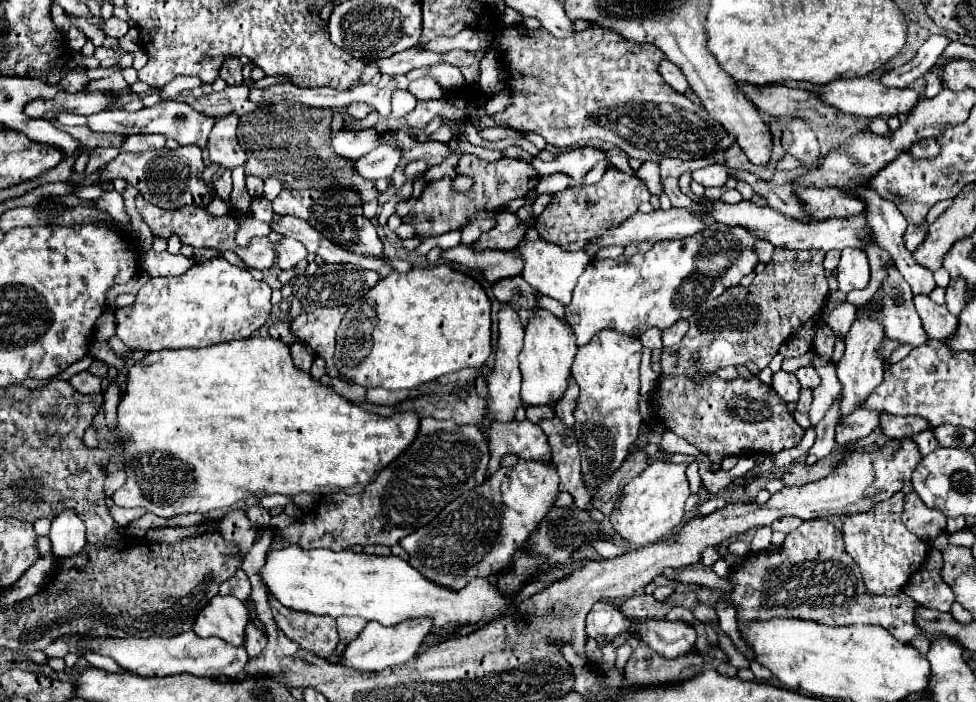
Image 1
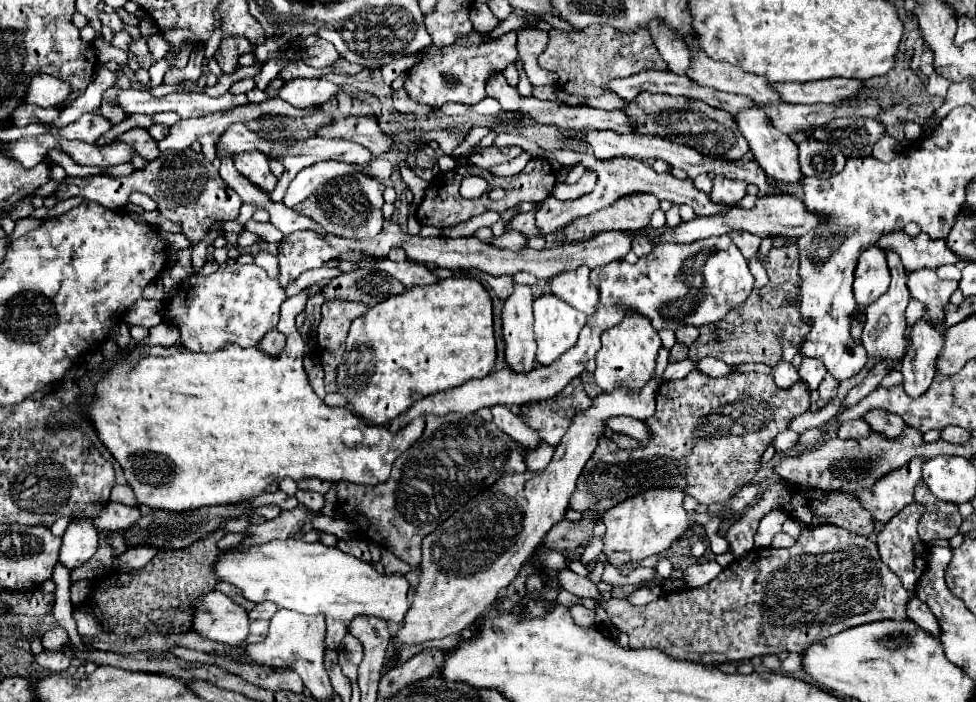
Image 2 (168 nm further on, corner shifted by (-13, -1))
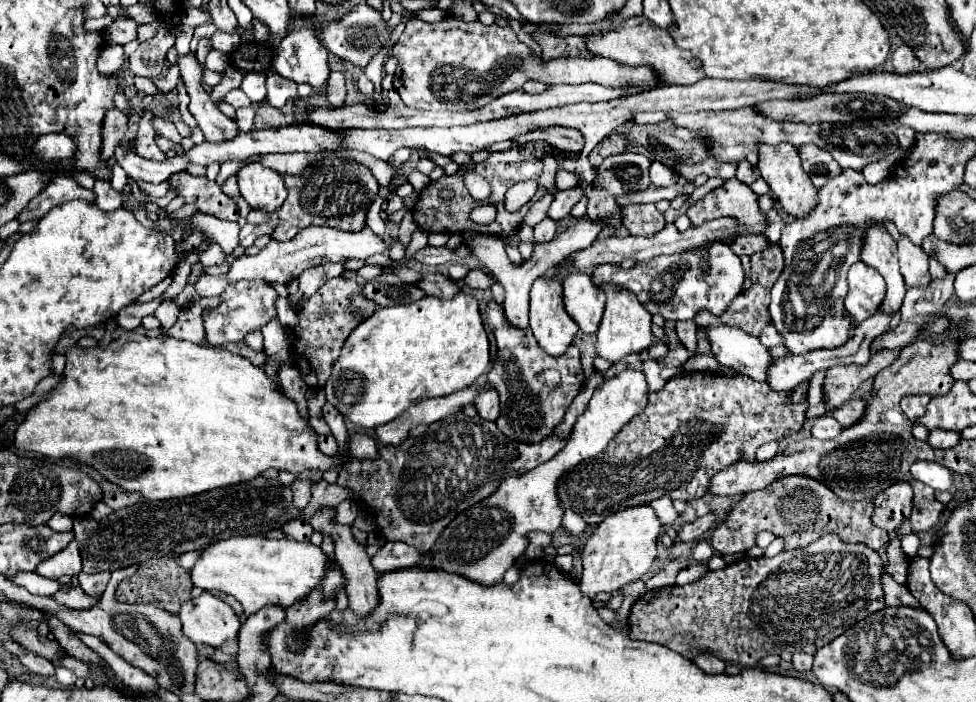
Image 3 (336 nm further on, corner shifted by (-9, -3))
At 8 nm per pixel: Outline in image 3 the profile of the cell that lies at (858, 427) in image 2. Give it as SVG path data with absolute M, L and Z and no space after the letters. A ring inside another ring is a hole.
M822 416L812 426L812 436L818 440L832 440L838 432L842 432L842 426L832 416Z

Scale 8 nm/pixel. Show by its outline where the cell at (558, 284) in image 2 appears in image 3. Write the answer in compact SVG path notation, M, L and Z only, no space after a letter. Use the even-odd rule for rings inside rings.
M572 272L562 280L564 286L564 306L574 318L582 332L594 334L598 330L606 296L592 284L590 276L584 272Z

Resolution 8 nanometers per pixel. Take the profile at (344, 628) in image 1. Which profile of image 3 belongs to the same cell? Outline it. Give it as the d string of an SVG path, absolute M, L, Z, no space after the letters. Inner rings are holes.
M324 508L322 512L316 512L316 516L310 520L312 528L314 530L320 530L324 534L330 534L334 538L334 544L336 544L336 554L334 554L334 560L338 560L338 566L342 568L344 572L344 578L346 578L346 594L348 594L348 602L350 602L350 610L358 616L358 618L366 618L368 616L368 610L374 612L374 608L378 606L380 602L380 596L378 596L378 572L372 568L370 564L370 558L366 554L366 548L360 546L352 532L350 532L350 526L340 526L340 524L334 524L332 522L334 518L334 510L330 508ZM352 602L358 602L352 606Z

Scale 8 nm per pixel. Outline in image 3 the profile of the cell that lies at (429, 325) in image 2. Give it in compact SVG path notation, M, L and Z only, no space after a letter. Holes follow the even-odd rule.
M458 292L450 300L424 296L416 304L378 308L370 320L362 322L348 338L332 368L332 376L324 386L326 400L336 406L350 422L360 428L376 428L398 418L410 404L424 398L448 396L476 382L490 368L490 344L480 318L480 308L474 296Z

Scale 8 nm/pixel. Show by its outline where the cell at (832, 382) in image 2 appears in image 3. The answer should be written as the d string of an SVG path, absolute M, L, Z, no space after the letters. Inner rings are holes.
M878 350L872 354L872 358L866 366L848 364L848 366L830 368L824 378L826 406L830 410L834 410L834 408L840 408L842 404L846 404L864 380L874 378L880 370L890 366L898 358L898 354L900 354L900 350Z

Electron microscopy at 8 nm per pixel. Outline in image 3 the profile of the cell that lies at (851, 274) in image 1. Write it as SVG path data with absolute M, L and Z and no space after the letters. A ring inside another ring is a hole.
M852 264L848 270L848 284L850 290L846 294L844 306L854 322L862 322L878 310L878 304L884 300L886 282L882 280L880 272L874 272L868 264Z

